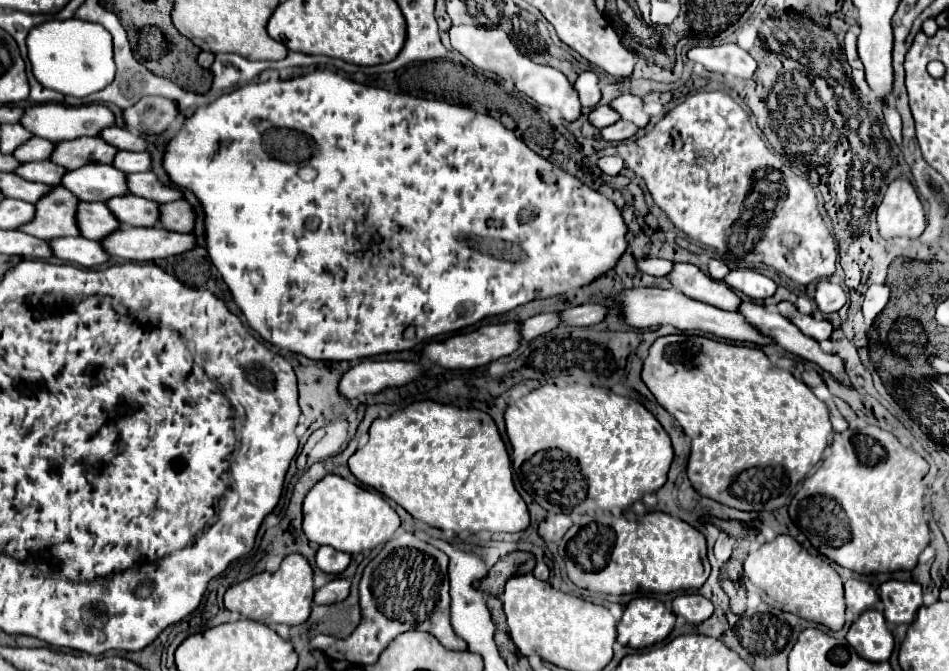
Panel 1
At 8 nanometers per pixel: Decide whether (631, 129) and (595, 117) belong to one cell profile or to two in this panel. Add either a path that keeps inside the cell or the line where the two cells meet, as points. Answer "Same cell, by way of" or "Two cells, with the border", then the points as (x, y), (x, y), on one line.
Two cells, with the border (598, 131), (600, 129), (603, 129), (604, 127), (611, 126), (611, 124), (615, 124), (615, 122), (618, 122), (620, 119)

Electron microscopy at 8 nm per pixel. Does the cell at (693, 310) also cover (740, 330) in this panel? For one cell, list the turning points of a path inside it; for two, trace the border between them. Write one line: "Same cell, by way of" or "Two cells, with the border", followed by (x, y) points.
Same cell, by way of (695, 310)

